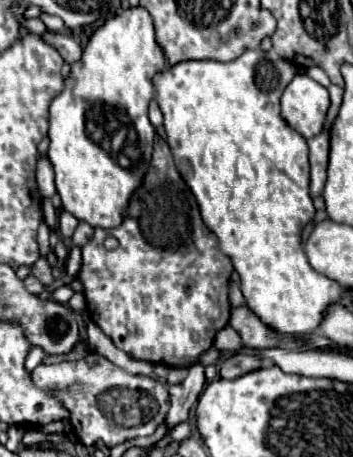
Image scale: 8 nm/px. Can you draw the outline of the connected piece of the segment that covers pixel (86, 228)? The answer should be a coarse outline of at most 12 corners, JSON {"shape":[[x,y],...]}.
{"shape":[[79,221],[71,241],[83,247],[93,237],[93,227]]}

